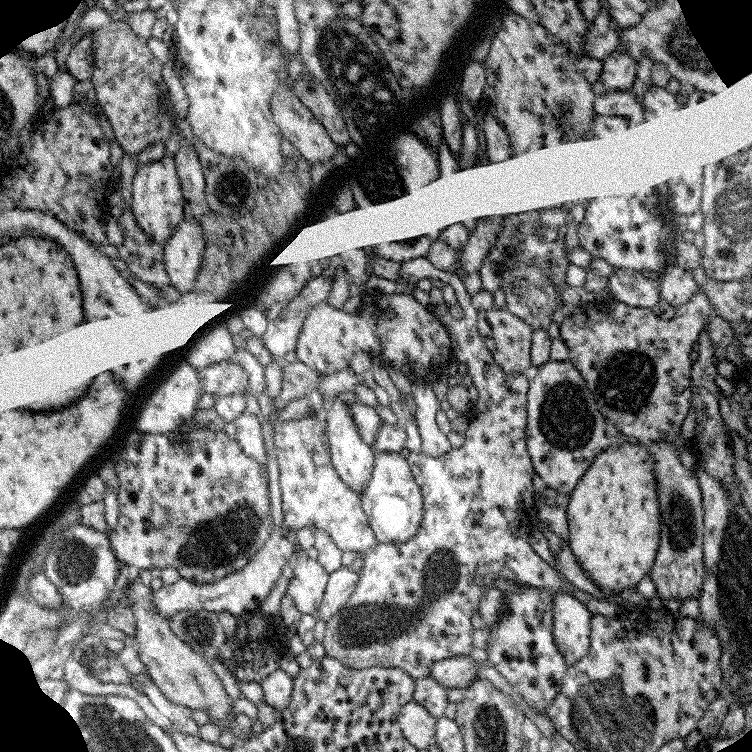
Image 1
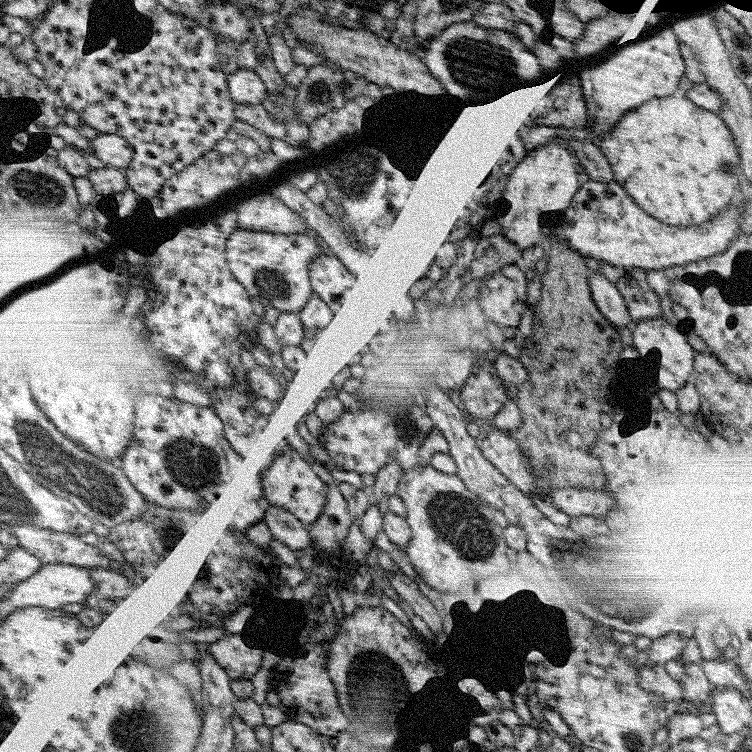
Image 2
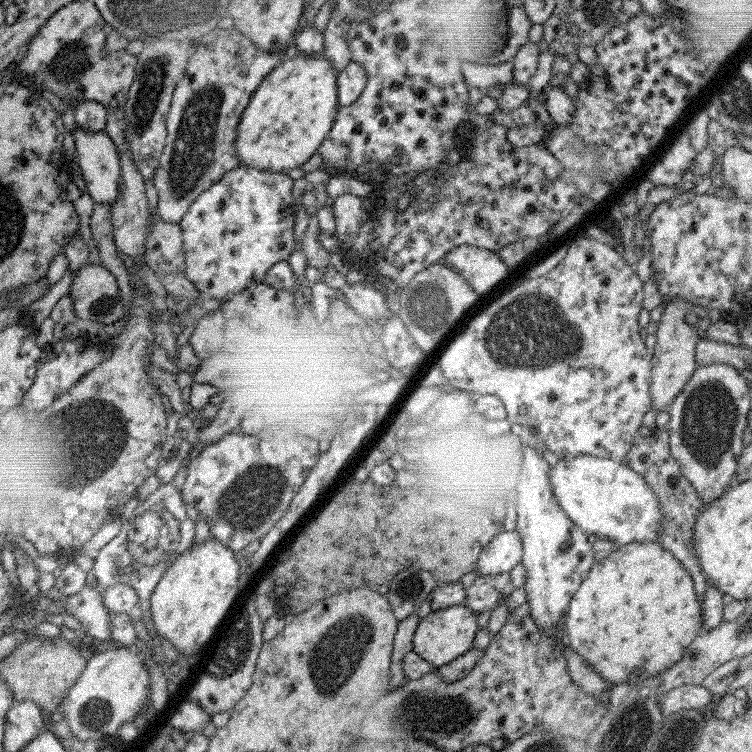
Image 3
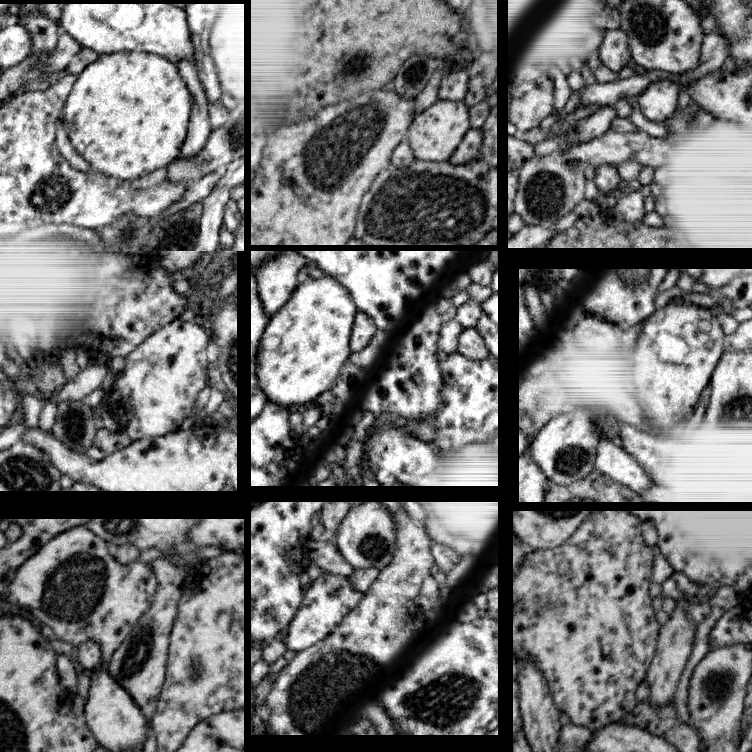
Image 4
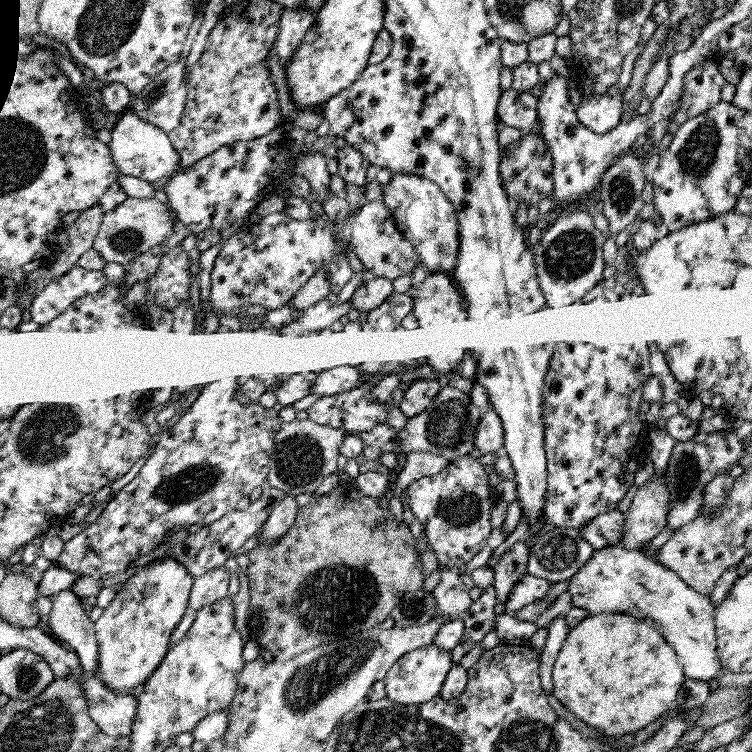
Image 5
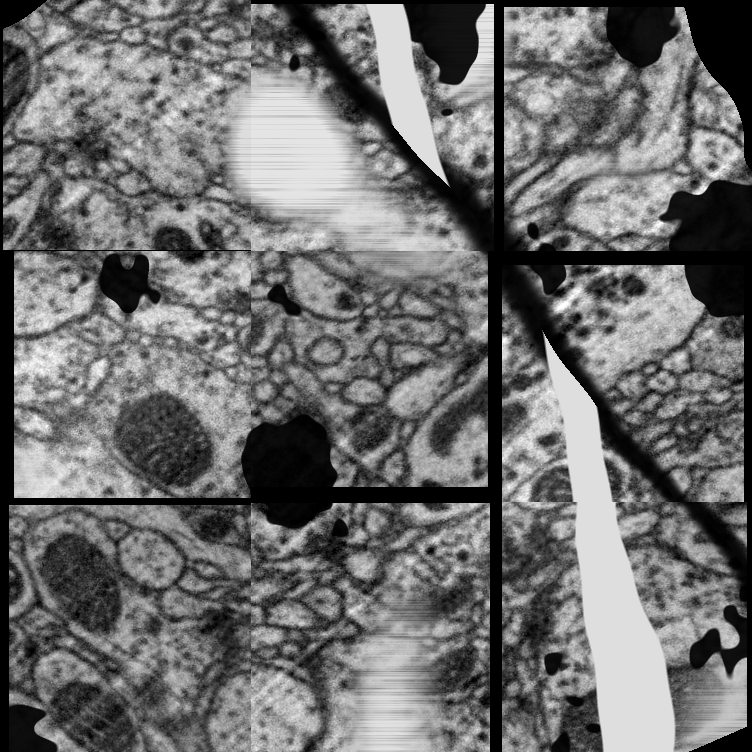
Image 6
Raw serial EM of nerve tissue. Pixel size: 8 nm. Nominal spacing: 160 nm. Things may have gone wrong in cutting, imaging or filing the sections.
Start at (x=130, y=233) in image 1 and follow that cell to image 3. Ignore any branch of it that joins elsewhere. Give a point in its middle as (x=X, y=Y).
(x=489, y=591)

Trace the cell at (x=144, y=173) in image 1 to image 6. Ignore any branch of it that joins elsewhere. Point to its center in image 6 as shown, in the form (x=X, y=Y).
(x=149, y=558)

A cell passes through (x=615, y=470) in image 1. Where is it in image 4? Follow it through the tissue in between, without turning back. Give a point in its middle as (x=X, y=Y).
(x=300, y=352)

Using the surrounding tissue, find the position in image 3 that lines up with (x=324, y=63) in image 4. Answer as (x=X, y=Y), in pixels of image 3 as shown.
(x=323, y=565)

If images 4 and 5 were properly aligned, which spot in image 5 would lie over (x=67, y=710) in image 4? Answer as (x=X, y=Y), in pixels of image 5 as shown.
(x=89, y=133)

